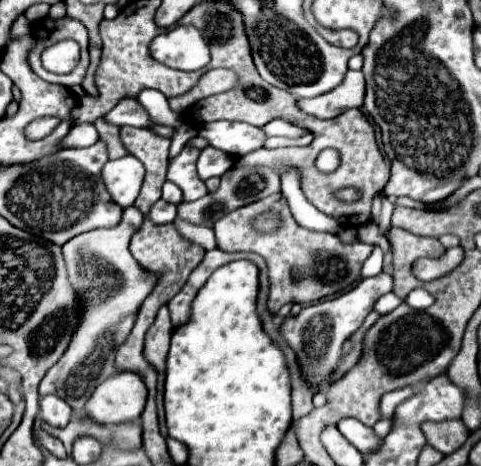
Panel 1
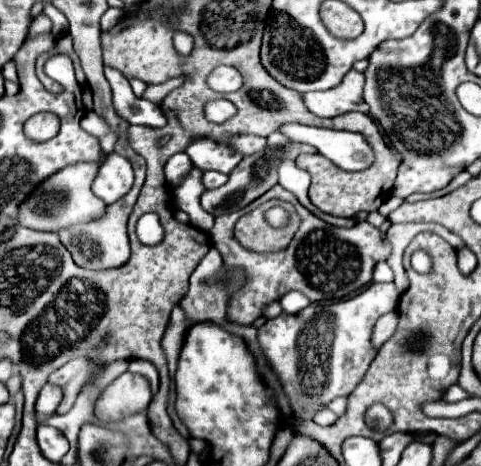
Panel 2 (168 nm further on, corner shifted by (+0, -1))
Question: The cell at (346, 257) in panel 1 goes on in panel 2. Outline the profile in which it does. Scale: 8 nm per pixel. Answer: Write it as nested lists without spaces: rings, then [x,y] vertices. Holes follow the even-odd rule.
[[[275,185],[269,189],[265,195],[249,203],[247,207],[215,217],[215,225],[209,231],[211,245],[217,247],[217,251],[223,255],[223,261],[227,267],[243,267],[247,273],[247,285],[235,293],[235,297],[229,301],[229,319],[237,323],[247,323],[251,325],[255,319],[259,319],[265,311],[265,307],[273,301],[279,301],[285,293],[289,291],[301,291],[309,301],[339,301],[361,287],[365,287],[371,281],[371,273],[377,261],[385,261],[391,253],[391,245],[385,239],[385,235],[377,229],[371,227],[367,221],[359,221],[349,229],[339,229],[323,223],[315,215],[311,215],[289,191],[285,191],[281,185]],[[269,199],[281,199],[289,201],[295,211],[301,217],[299,231],[295,233],[293,241],[289,247],[273,253],[257,253],[257,251],[247,251],[233,235],[233,227],[239,217],[245,213],[253,211],[261,203]]]

